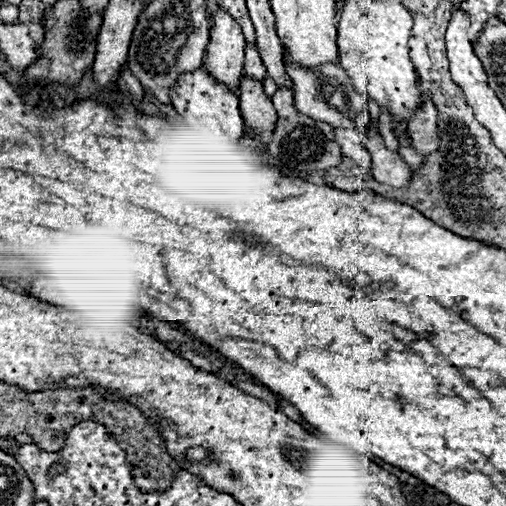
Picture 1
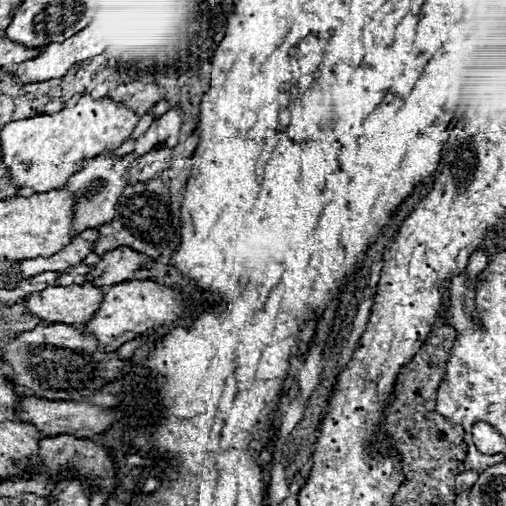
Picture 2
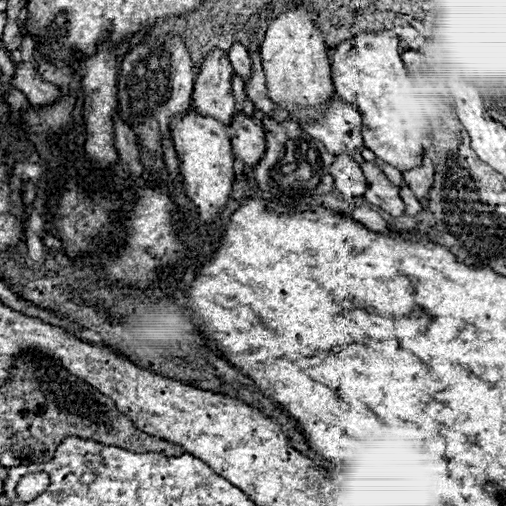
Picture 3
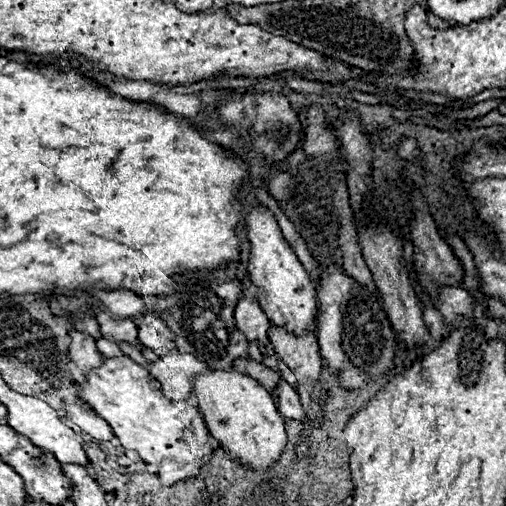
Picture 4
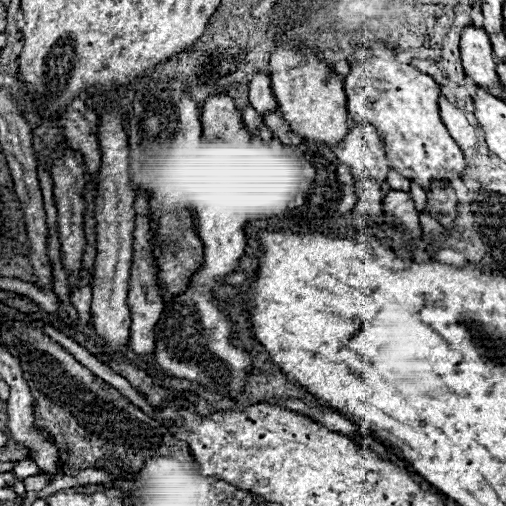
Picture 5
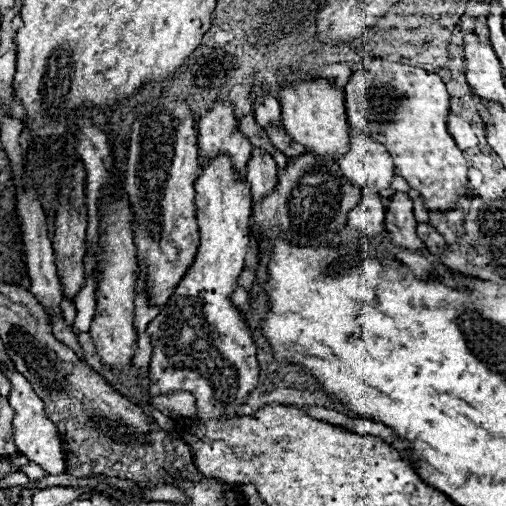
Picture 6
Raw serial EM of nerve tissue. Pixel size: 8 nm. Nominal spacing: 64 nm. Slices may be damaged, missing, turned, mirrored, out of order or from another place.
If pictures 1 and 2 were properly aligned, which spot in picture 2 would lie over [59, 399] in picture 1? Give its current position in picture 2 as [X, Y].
[415, 442]

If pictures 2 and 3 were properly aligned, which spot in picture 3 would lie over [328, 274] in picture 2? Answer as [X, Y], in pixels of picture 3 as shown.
[204, 338]

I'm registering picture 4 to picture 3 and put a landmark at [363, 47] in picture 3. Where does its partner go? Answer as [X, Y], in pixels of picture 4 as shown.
[189, 467]

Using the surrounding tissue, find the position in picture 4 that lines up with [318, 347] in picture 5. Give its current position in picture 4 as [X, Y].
[140, 153]

